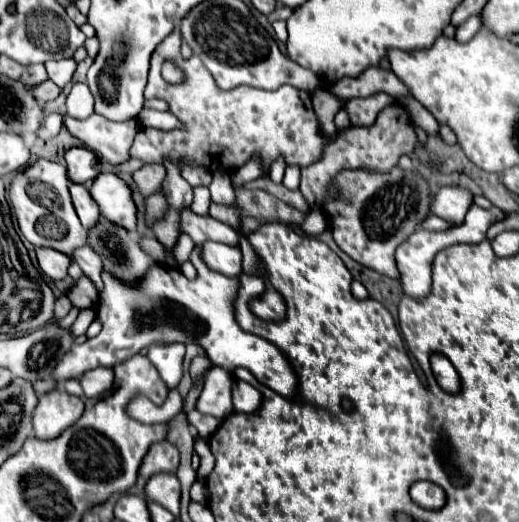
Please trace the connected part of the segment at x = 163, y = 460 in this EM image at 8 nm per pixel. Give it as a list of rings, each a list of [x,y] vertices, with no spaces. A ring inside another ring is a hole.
[[[168,441],[152,443],[142,465],[140,465],[140,469],[138,469],[138,479],[136,479],[134,487],[130,487],[126,491],[126,495],[144,493],[144,485],[154,473],[174,473],[178,469],[179,463],[179,452],[176,451],[176,447],[172,443],[168,443]]]

